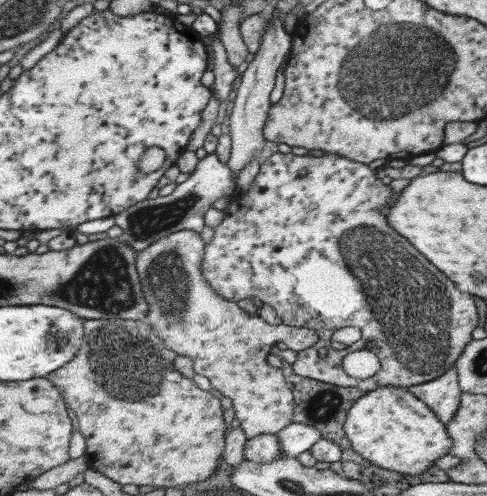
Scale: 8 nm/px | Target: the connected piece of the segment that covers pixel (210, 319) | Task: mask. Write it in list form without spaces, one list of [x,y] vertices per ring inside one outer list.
[[[183,230],[155,242],[146,250],[138,253],[138,273],[142,280],[143,292],[150,302],[151,310],[145,318],[146,323],[162,337],[167,348],[178,352],[178,356],[189,356],[195,360],[195,372],[205,376],[211,386],[223,396],[229,397],[236,411],[236,418],[247,440],[263,434],[277,435],[294,423],[295,396],[294,389],[286,381],[282,367],[271,366],[267,362],[276,342],[283,342],[295,352],[309,350],[317,342],[317,333],[313,329],[294,327],[281,323],[271,325],[263,318],[249,316],[237,301],[227,299],[213,288],[203,277],[203,256],[207,243],[203,242],[199,232]]]

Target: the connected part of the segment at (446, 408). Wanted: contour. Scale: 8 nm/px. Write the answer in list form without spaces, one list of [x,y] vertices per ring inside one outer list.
[[[454,365],[441,376],[423,384],[405,387],[405,390],[421,400],[444,426],[449,425],[457,413],[462,396],[457,384],[457,372],[455,372]]]

